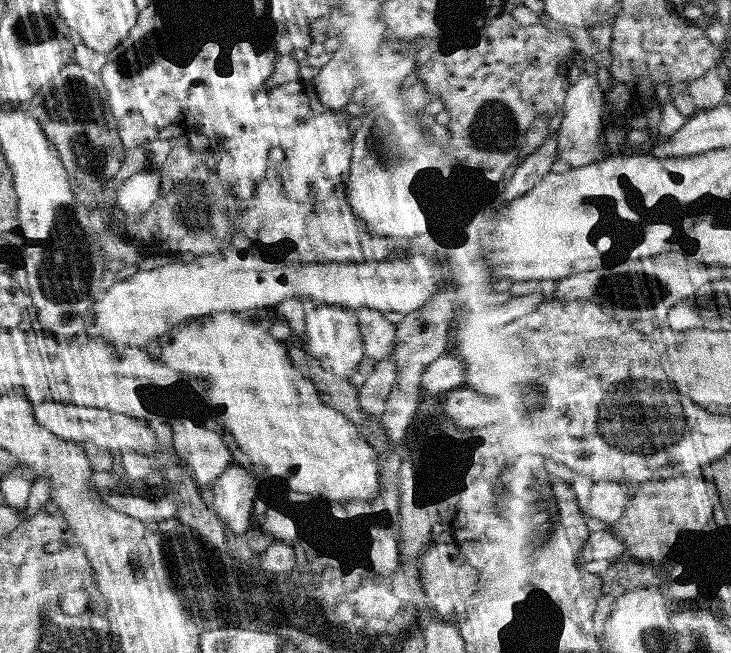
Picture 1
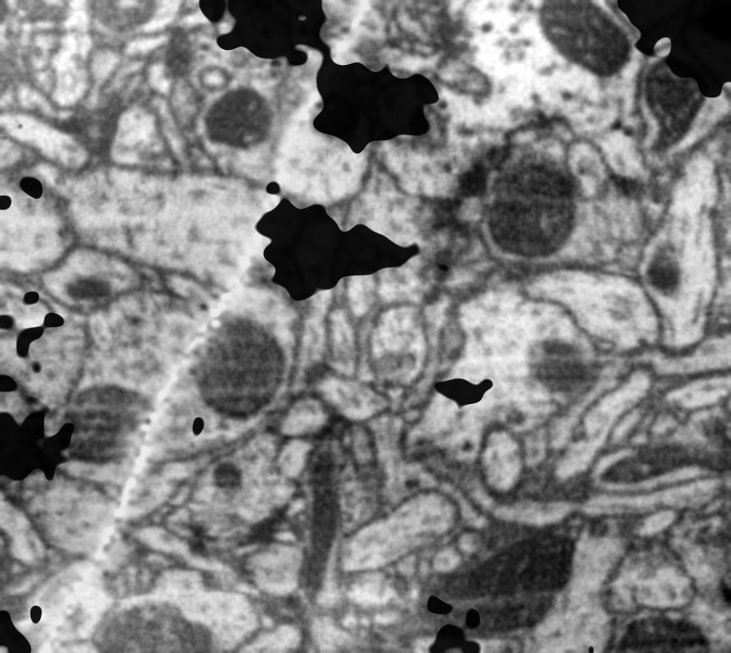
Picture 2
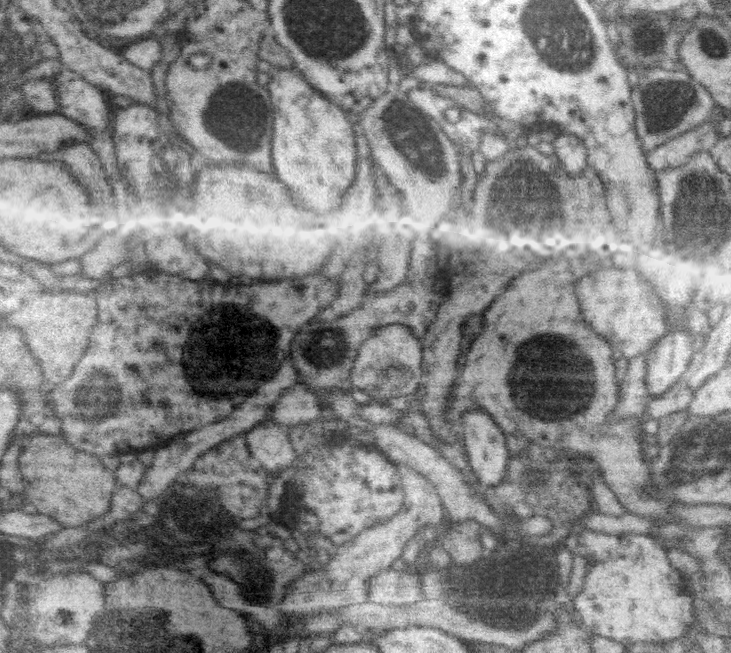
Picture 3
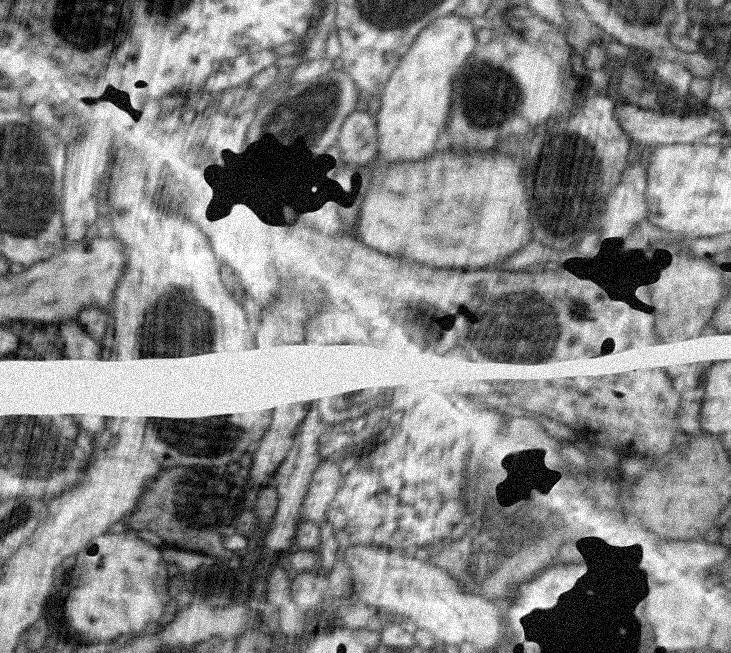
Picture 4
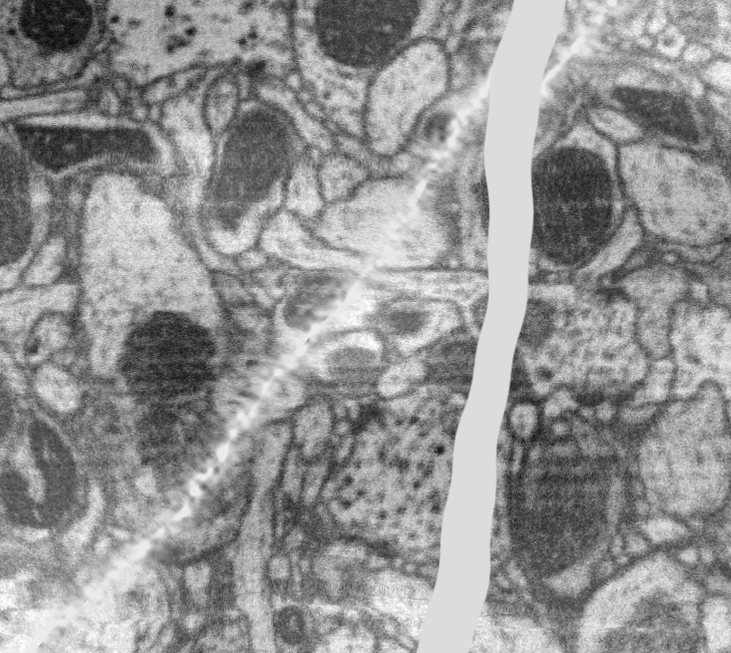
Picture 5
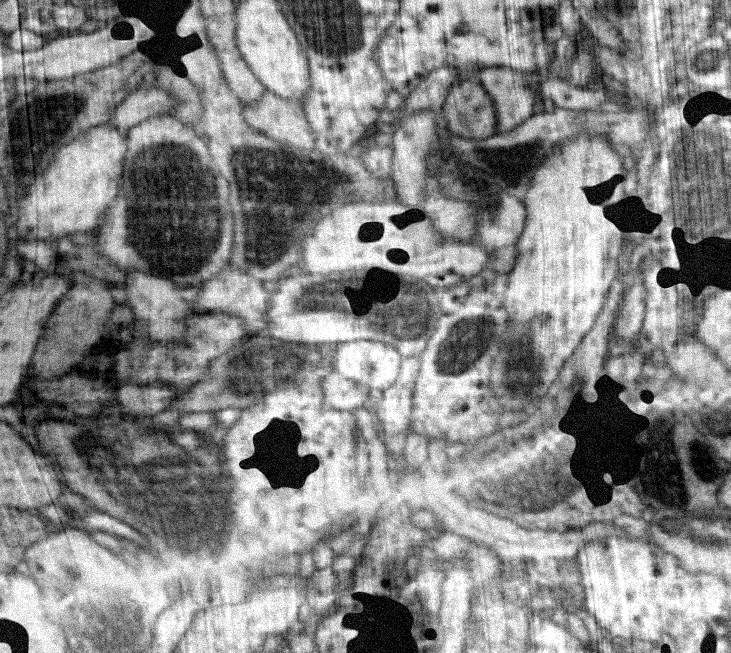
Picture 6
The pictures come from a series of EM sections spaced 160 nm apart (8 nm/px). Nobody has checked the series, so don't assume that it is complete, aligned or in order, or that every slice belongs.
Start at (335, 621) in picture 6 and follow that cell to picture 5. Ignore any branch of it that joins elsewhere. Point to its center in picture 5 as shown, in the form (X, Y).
(340, 650)

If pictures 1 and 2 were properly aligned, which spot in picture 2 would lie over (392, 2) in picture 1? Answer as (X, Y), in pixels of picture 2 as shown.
(347, 1)

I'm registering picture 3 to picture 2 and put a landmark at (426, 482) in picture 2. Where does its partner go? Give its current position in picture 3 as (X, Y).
(418, 489)

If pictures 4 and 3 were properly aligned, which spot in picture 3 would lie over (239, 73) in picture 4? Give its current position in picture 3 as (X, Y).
(492, 93)

